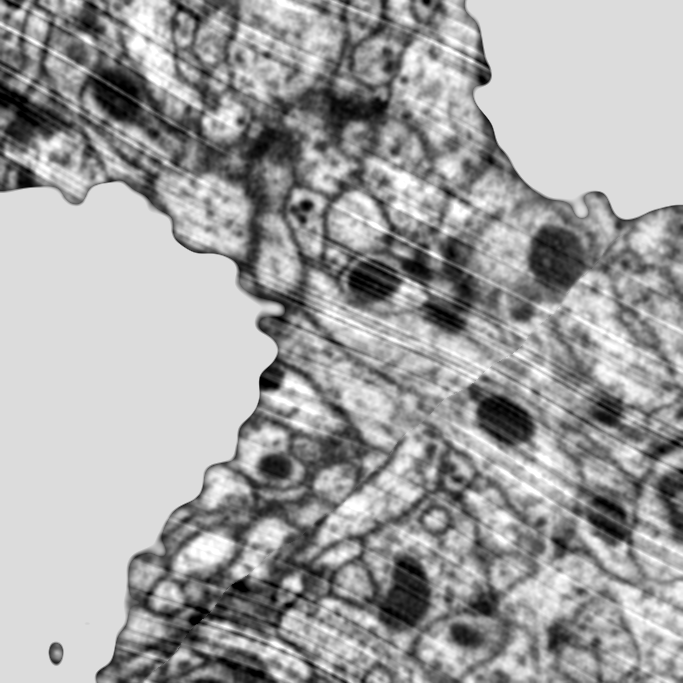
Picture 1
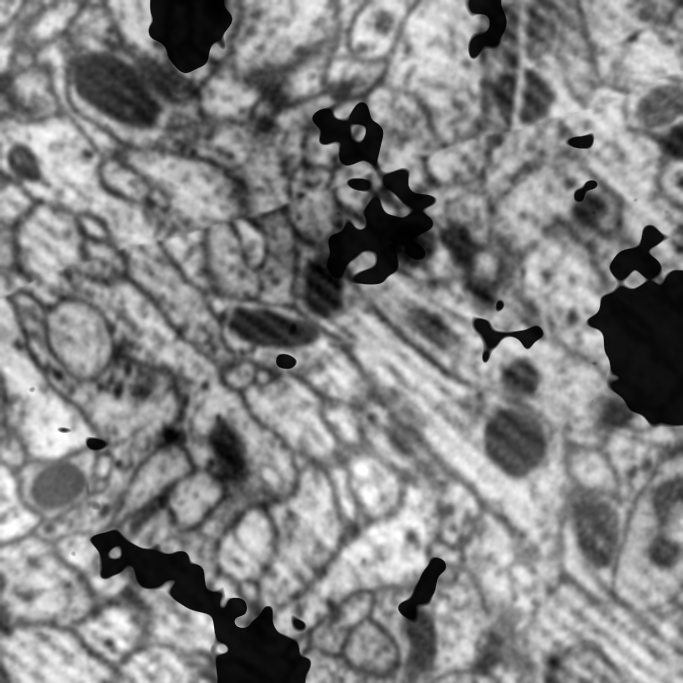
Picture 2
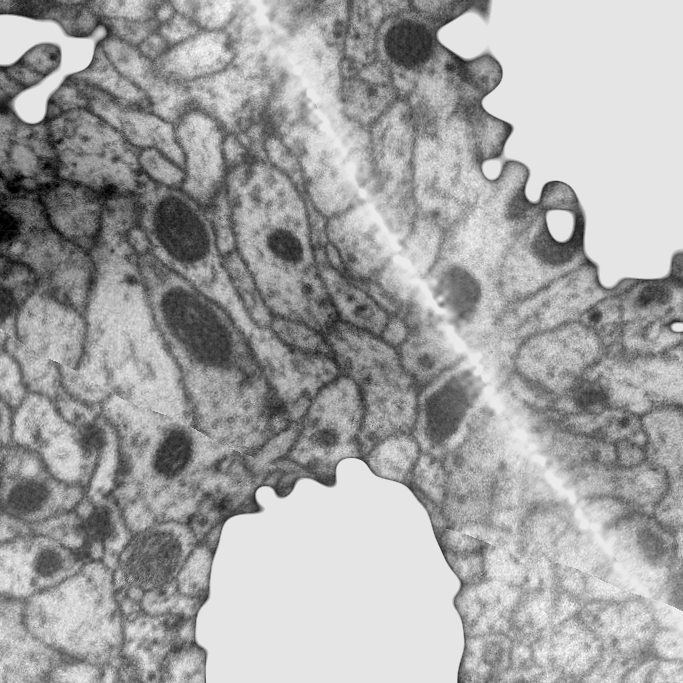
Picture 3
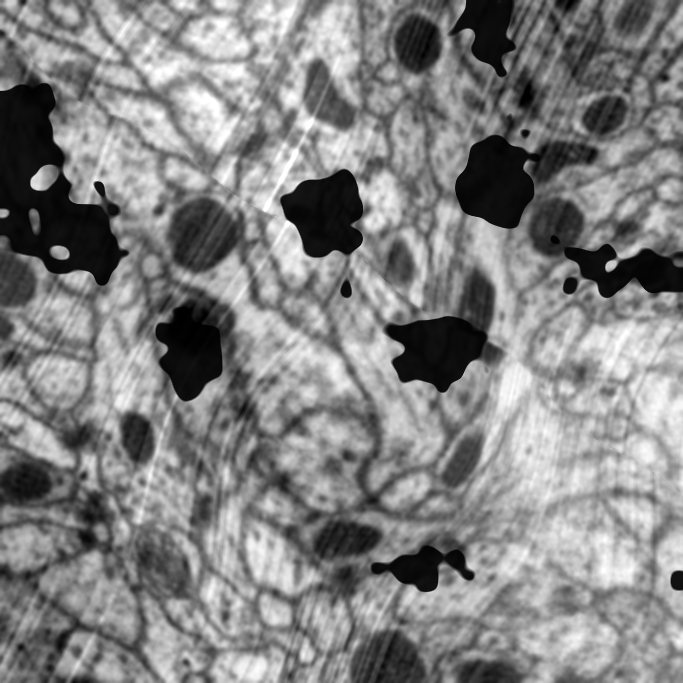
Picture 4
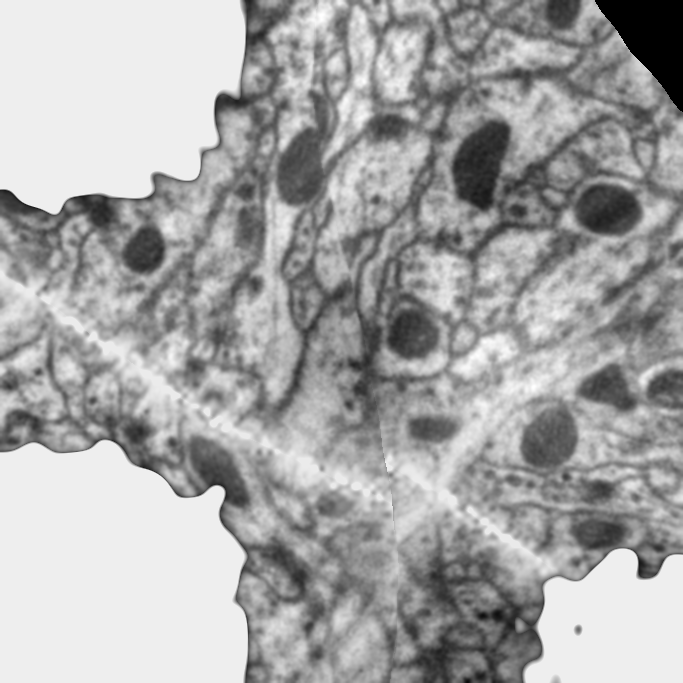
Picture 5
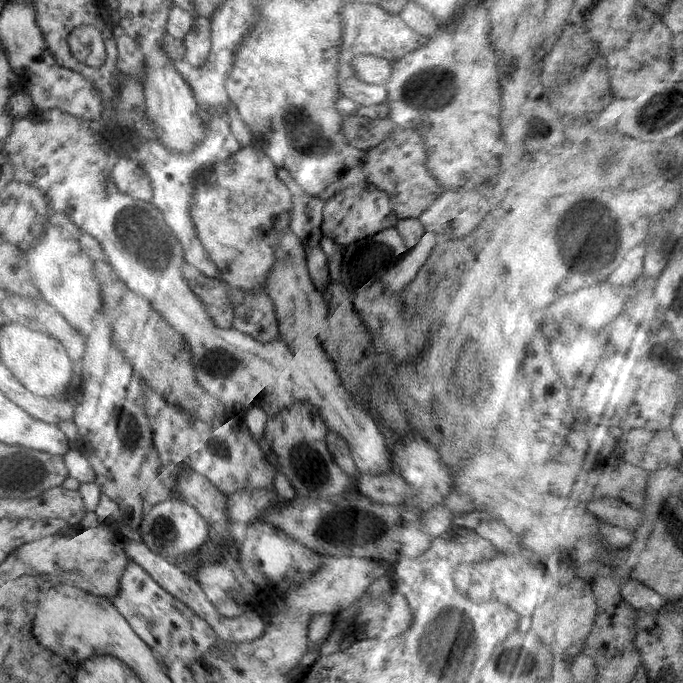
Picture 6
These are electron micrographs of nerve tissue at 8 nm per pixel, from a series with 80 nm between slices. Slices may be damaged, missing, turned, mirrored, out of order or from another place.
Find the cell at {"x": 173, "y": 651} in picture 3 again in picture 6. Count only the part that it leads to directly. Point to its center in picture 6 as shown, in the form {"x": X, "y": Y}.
{"x": 249, "y": 678}

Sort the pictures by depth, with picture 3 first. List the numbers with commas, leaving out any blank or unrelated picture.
3, 4, 5, 6, 1, 2

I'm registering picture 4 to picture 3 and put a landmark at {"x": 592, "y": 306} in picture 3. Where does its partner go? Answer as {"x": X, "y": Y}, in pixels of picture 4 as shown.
{"x": 589, "y": 286}

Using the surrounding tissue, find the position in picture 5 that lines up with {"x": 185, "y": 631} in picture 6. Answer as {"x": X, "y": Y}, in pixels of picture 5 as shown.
{"x": 39, "y": 404}

